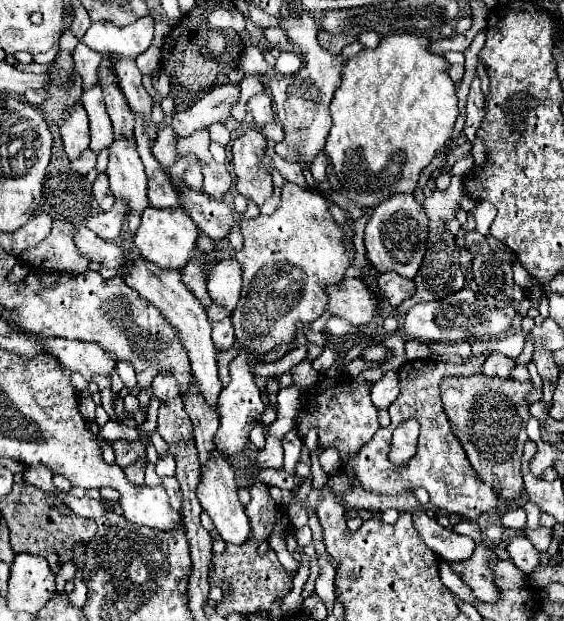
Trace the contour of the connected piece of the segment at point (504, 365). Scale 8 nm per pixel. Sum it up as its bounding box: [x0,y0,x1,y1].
[482,354,514,378]

